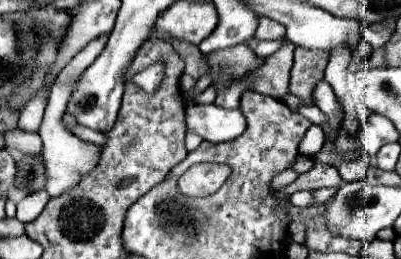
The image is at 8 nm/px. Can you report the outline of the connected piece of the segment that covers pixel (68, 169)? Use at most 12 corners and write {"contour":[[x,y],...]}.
{"contour":[[107,36],[89,42],[57,76],[39,134],[51,198],[89,174],[101,148],[61,118],[81,72]]}

